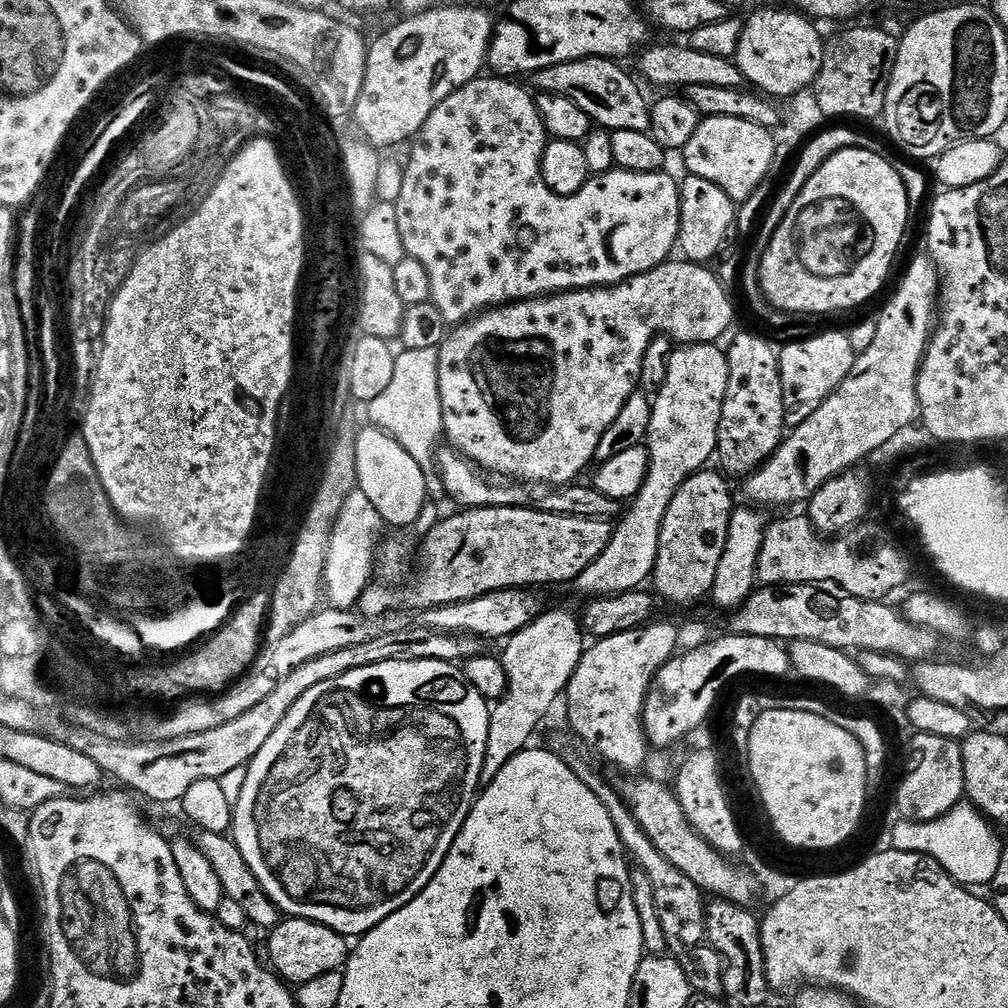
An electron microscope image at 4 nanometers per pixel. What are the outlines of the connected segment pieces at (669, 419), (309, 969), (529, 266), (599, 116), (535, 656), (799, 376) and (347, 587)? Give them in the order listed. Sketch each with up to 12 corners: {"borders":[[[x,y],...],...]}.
{"borders":[[[719,343],[668,359],[652,400],[648,473],[584,598],[649,583],[678,486],[716,456],[728,381]],[[281,919],[271,967],[292,986],[341,971],[345,937],[313,920]],[[533,93],[426,118],[395,204],[448,326],[680,239],[668,170],[542,178]],[[591,56],[531,73],[612,132],[652,126],[650,100],[617,61]],[[541,611],[502,651],[481,781],[533,743],[586,636],[577,613]],[[844,332],[779,349],[784,422],[797,428],[852,373]],[[353,490],[332,528],[323,595],[353,603],[372,577],[385,531],[373,503]]]}

